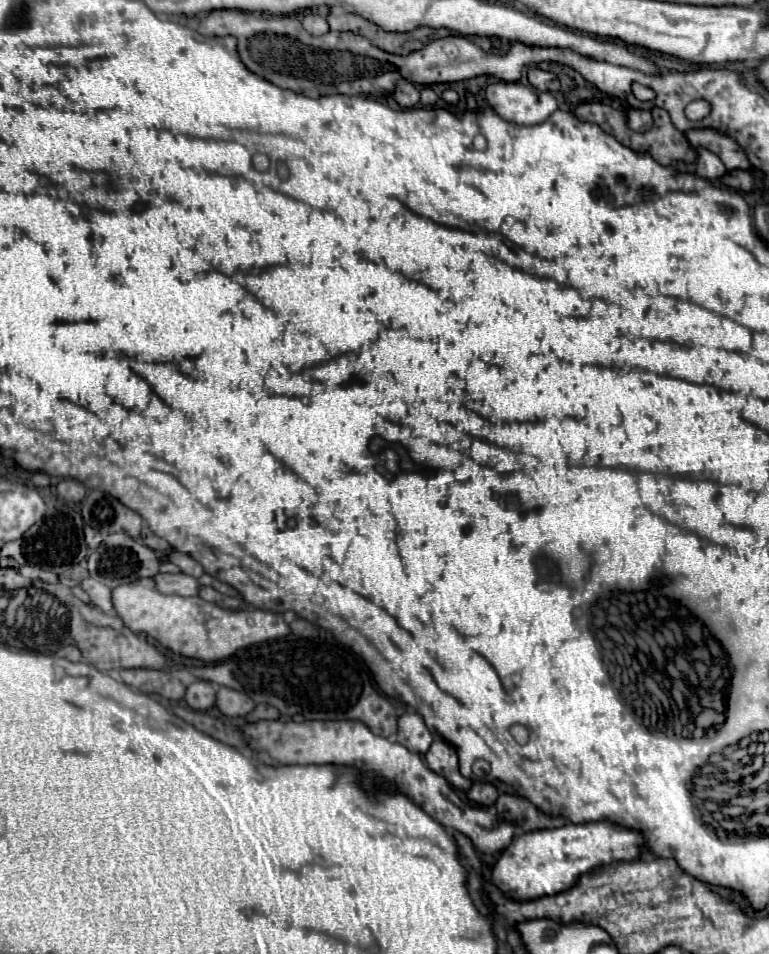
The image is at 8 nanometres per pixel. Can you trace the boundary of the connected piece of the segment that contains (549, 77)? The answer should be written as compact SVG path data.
M532 68L532 70L528 70L528 82L534 84L534 88L538 88L540 92L546 92L546 90L556 92L556 90L560 88L560 82L558 82L556 74L550 72L550 70L542 70L542 68Z

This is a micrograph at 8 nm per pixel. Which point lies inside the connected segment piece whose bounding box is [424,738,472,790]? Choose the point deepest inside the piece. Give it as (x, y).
(441, 757)

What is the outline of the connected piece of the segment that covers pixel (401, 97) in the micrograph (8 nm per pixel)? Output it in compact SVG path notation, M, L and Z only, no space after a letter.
M400 78L400 80L396 82L394 98L396 98L396 102L398 102L402 108L412 108L412 106L416 106L416 104L420 102L418 88L416 88L412 82L404 80L404 78Z

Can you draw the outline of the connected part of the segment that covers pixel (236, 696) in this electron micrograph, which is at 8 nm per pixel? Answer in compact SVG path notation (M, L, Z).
M220 686L218 694L216 694L216 706L224 716L230 718L238 718L238 716L246 716L248 712L254 710L254 700L250 696L246 696L244 692L236 692L232 688Z

